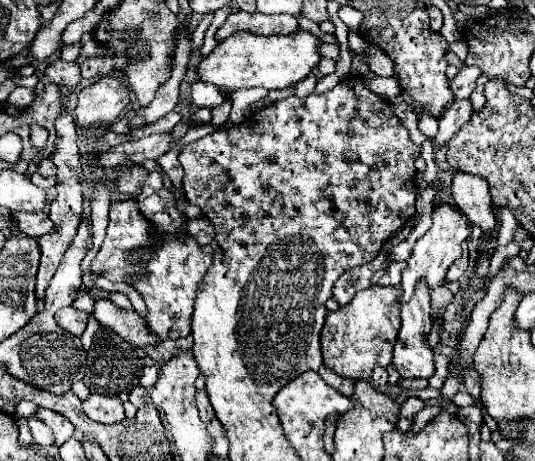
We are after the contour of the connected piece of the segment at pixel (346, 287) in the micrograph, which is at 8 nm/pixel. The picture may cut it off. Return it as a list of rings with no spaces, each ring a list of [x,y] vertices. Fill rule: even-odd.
[[[381,252],[371,264],[365,264],[365,266],[359,266],[359,268],[351,268],[347,272],[343,272],[343,276],[339,276],[339,280],[335,282],[333,286],[333,300],[339,304],[339,306],[345,306],[353,300],[355,292],[359,290],[365,290],[371,286],[371,276],[375,270],[379,268],[385,268],[385,252]]]

